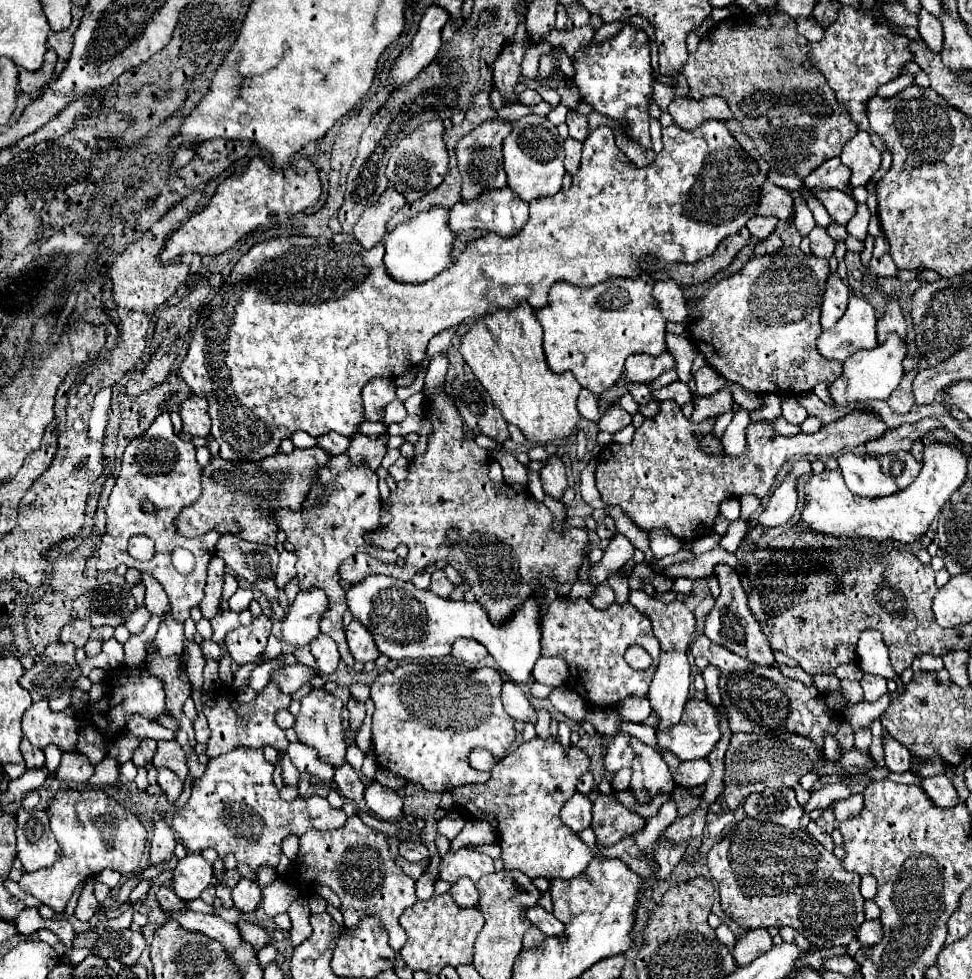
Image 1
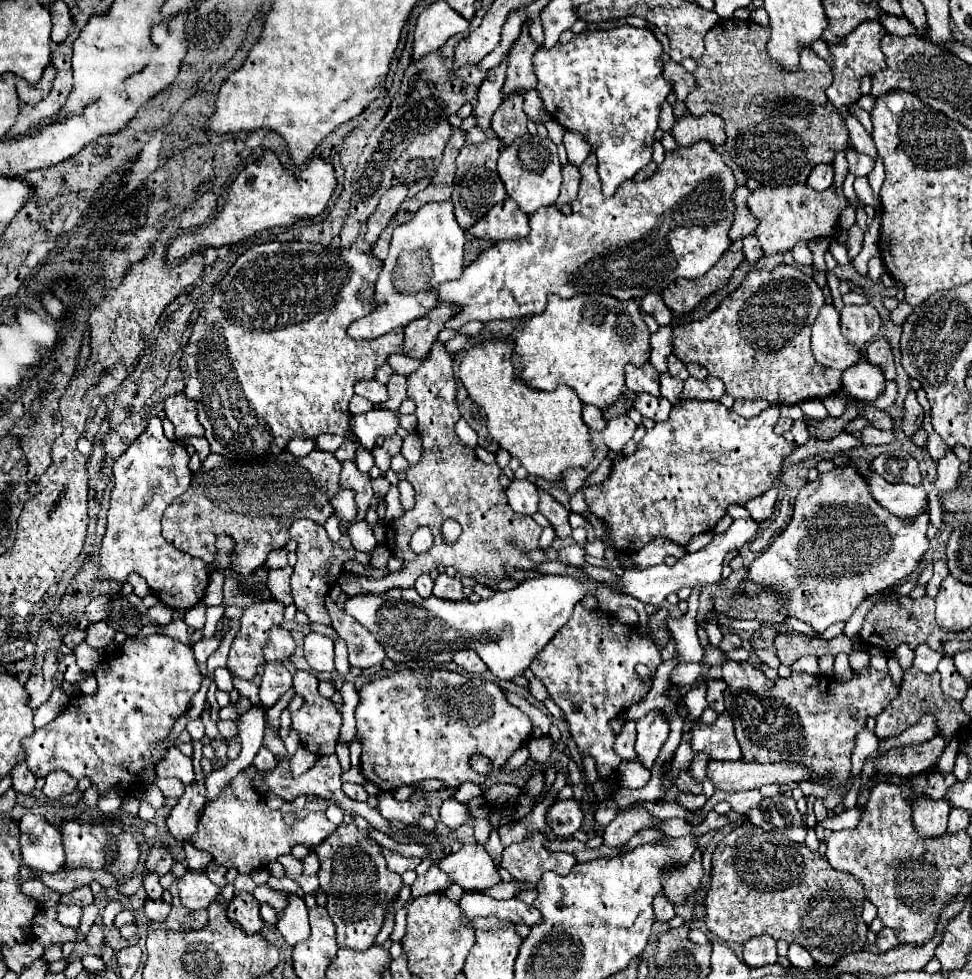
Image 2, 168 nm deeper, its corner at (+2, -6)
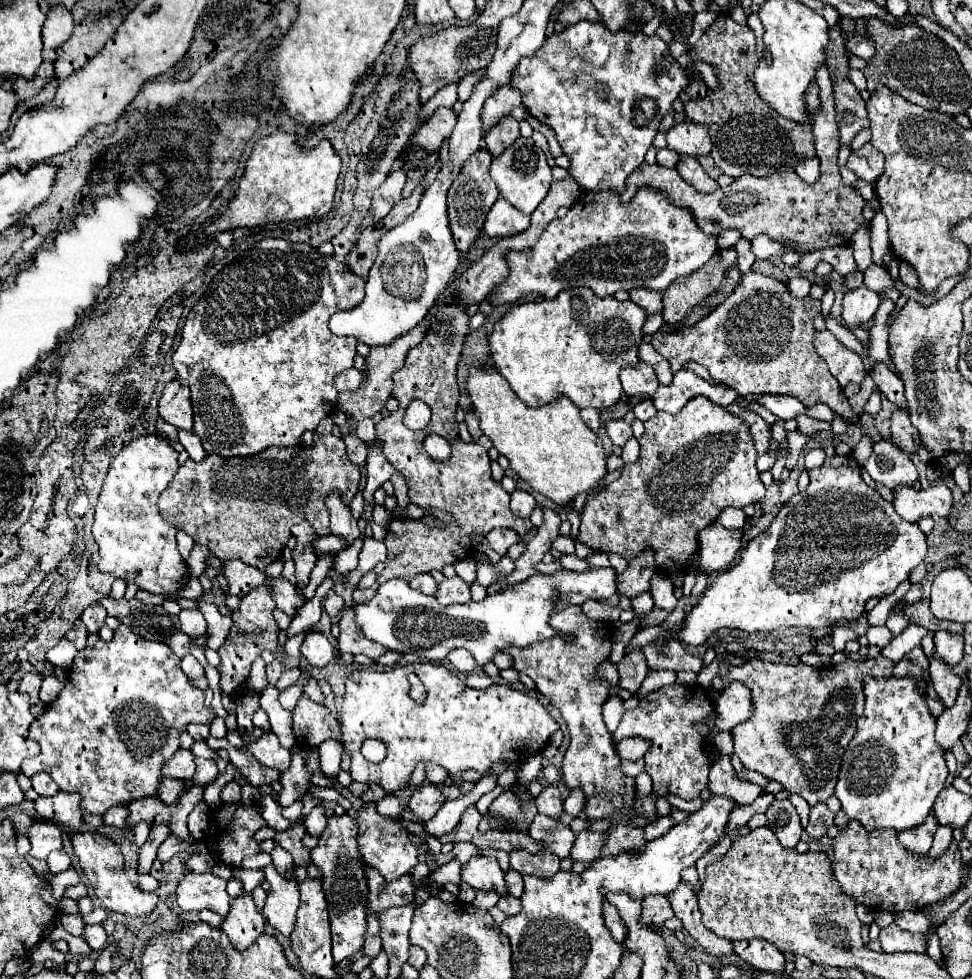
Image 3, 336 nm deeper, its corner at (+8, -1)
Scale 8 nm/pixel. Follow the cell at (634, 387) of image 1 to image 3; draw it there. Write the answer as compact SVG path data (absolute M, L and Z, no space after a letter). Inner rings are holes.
M646 398L646 400L642 400L642 402L638 402L638 404L634 406L634 414L636 414L636 418L642 420L642 422L654 418L656 412L658 412L658 410L656 410L656 406L654 406L654 402L652 402L650 398Z

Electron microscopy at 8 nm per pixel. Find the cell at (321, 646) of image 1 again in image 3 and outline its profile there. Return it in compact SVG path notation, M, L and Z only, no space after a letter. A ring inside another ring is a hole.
M316 630L306 634L300 650L302 650L302 656L308 660L308 664L316 666L316 668L324 668L334 658L330 640L324 634L316 632Z

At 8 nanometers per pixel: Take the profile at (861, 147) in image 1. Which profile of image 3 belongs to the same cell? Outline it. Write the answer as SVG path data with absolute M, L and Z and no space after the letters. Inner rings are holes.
M868 142L866 146L862 146L860 150L852 150L850 158L846 162L848 170L856 172L862 180L866 182L876 182L876 178L882 174L884 170L884 158L882 154L878 154L878 150L872 148L872 144Z

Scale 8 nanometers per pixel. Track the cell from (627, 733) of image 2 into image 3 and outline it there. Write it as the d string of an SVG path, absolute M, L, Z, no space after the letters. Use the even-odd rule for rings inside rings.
M672 684L662 686L645 696L638 708L628 710L618 730L612 734L614 742L620 742L628 736L642 736L652 740L652 746L645 754L645 772L653 781L654 794L666 796L674 794L684 800L694 800L700 796L700 792L708 784L708 742L706 738L692 726L696 720L706 720L714 730L714 714L712 714L712 702L706 698L706 690L698 684L684 686L684 684Z

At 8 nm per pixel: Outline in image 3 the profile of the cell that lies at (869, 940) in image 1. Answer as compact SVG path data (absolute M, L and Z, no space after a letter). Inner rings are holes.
M890 924L880 930L880 944L884 952L926 952L926 940L922 934L912 934Z

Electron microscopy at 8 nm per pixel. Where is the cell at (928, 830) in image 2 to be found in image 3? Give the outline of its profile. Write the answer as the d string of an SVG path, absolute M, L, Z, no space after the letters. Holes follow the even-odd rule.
M932 812L932 814L928 814L926 822L922 822L920 826L898 832L898 840L908 850L914 850L918 854L926 854L930 850L930 846L932 846L932 838L934 838L936 828L938 828L938 820L936 820L936 816Z

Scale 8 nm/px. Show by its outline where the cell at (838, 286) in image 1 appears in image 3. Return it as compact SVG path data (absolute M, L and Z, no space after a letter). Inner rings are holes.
M816 330L814 334L814 348L816 354L828 364L832 376L842 384L850 384L850 382L862 382L866 370L862 364L860 354L848 350L830 330Z

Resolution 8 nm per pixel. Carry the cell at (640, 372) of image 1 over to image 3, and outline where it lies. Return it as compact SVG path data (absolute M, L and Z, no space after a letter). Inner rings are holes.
M642 360L636 366L624 368L620 372L620 380L622 380L624 392L628 396L636 396L636 398L650 398L658 388L654 370L648 364L644 364Z

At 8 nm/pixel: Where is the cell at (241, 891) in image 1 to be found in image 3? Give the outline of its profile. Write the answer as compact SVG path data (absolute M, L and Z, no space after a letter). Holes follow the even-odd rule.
M242 894L232 900L222 930L238 950L246 950L264 932L264 918L256 910L250 894Z

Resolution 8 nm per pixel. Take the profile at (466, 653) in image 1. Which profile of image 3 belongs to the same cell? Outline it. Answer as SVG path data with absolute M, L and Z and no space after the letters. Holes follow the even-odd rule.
M462 648L452 650L452 652L448 654L448 660L452 662L452 666L454 666L458 672L472 672L472 670L478 666L478 664L474 662L472 654L470 654L468 650L462 650Z

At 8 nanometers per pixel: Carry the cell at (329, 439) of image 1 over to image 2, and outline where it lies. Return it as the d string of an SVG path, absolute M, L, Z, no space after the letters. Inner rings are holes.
M346 441L334 455L336 455L338 461L354 461L354 457L356 457L356 443L354 441Z

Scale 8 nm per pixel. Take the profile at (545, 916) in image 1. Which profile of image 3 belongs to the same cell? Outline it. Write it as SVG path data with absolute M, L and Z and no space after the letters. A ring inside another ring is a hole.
M512 894L500 898L496 906L498 906L506 916L516 916L516 914L520 914L520 910L522 910L520 898L516 898L516 896L512 896Z

